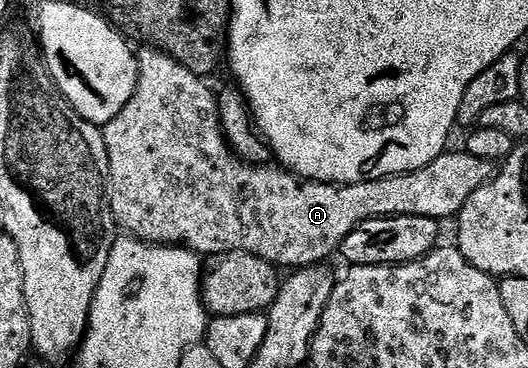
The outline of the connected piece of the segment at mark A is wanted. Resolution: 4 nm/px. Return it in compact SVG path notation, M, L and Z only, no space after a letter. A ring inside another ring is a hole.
M157 49L139 50L137 57L138 85L136 93L132 95L128 101L128 105L124 105L124 109L120 113L116 113L116 117L112 117L112 121L105 123L102 127L102 136L104 137L104 145L108 149L108 169L110 170L108 194L110 197L110 208L114 214L114 222L121 230L122 227L126 230L123 232L127 236L142 239L145 243L156 243L159 247L181 245L203 257L219 255L220 253L232 253L233 251L247 251L264 261L274 264L279 269L312 267L325 264L327 262L326 258L333 251L335 254L341 248L343 241L348 235L359 227L360 224L369 219L407 215L408 217L432 217L439 221L445 221L445 219L453 220L464 209L468 197L472 197L472 193L476 193L476 189L480 189L486 183L490 182L496 174L495 164L488 161L480 161L480 157L472 157L465 149L458 149L458 151L453 151L453 149L447 150L440 157L436 157L436 161L432 161L420 169L409 171L403 175L389 175L383 179L368 181L367 183L344 183L341 185L337 183L321 183L320 181L312 181L311 179L301 179L299 175L295 175L293 171L288 171L281 165L245 163L236 152L230 150L230 146L224 137L222 126L220 125L218 96L213 90L210 92L210 87L206 84L209 82L203 76L184 69L184 65L177 63L172 56L165 55L164 52Z

